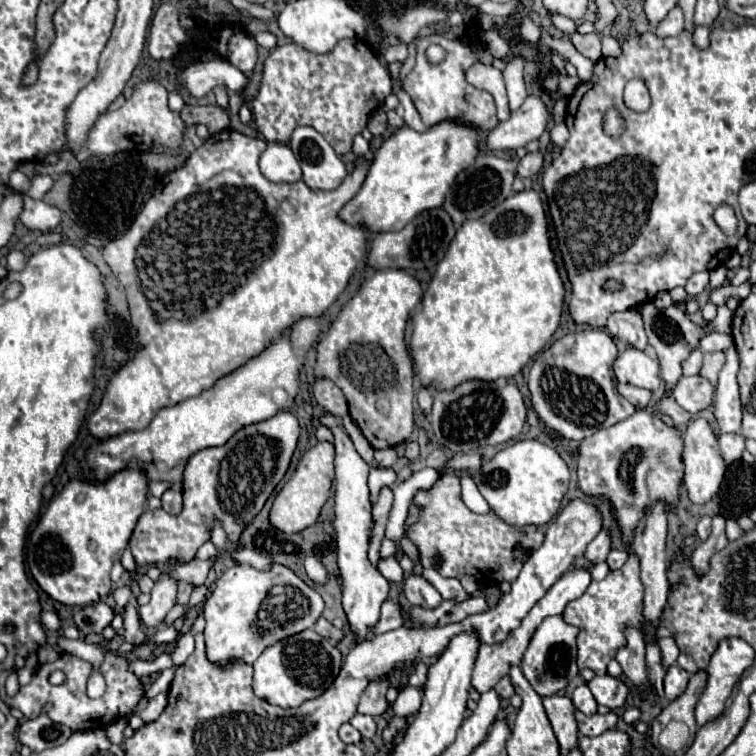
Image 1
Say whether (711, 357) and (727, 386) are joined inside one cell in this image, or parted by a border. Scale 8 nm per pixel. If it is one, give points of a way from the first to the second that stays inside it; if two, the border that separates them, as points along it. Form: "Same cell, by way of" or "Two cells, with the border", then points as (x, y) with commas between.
Two cells, with the border (715, 387), (717, 387), (719, 373), (722, 371), (724, 364), (726, 364), (726, 351)

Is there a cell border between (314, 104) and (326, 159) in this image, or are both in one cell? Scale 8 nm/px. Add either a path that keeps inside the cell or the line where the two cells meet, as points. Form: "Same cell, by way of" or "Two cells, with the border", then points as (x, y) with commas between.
Two cells, with the border (289, 143), (294, 130), (298, 126), (311, 126), (326, 139), (326, 142), (332, 146), (334, 152), (341, 157)

